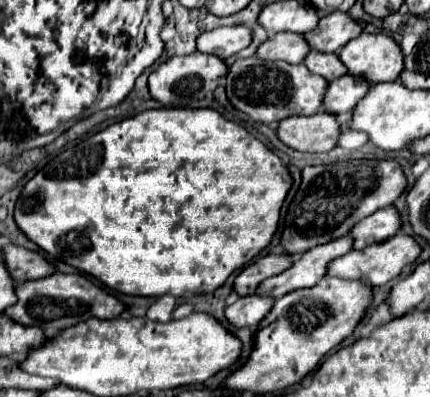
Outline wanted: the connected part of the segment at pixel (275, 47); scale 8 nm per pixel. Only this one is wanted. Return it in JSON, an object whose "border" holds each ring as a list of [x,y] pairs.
{"border":[[[275,33],[257,49],[257,57],[267,61],[281,59],[287,63],[303,63],[305,55],[309,55],[309,43],[297,33]]]}

